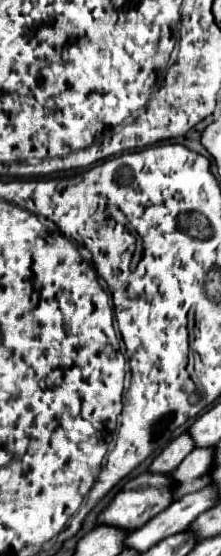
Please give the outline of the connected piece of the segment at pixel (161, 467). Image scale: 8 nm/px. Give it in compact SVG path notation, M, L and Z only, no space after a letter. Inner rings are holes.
M182 433L180 437L176 437L160 455L154 457L154 461L150 463L148 467L148 473L162 473L162 475L168 475L172 473L180 461L194 449L194 443L190 439L188 433Z

